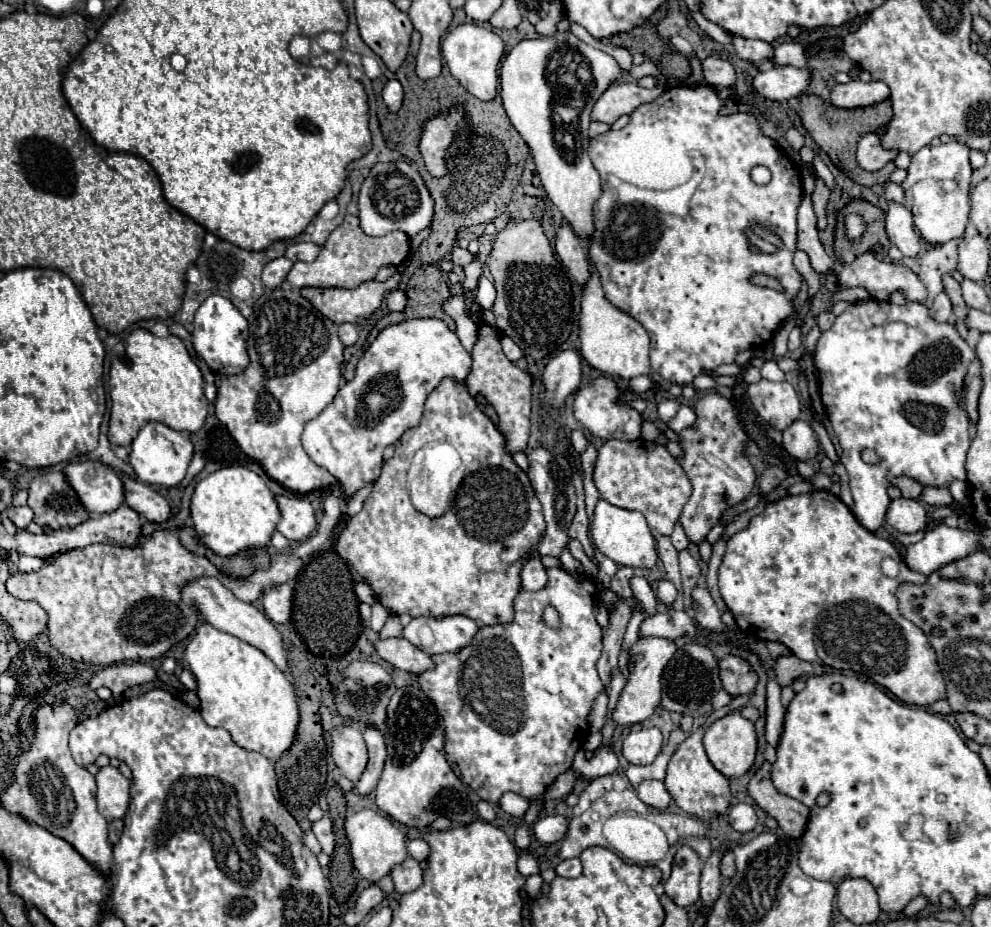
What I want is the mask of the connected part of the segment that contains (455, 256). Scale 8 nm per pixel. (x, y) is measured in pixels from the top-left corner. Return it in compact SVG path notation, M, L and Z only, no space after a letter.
M458 245L452 249L452 261L454 261L456 265L462 265L462 267L464 267L464 265L468 265L472 259L474 259L474 255L472 255L468 249L462 249L462 247L458 247Z

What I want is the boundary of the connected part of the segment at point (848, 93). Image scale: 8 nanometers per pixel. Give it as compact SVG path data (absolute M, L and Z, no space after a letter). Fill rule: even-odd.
M854 79L844 85L836 85L830 95L830 103L836 107L844 109L854 109L854 107L868 107L874 103L880 103L888 99L890 89L884 81L860 81Z

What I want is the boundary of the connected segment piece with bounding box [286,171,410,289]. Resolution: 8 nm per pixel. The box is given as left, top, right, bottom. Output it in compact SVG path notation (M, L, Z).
M360 171L350 173L350 183L352 183L352 201L348 203L346 217L340 227L336 227L326 243L322 245L318 257L312 263L294 263L292 271L288 273L286 283L294 285L298 289L302 287L344 287L352 289L358 287L364 281L370 281L376 277L378 269L384 265L400 265L408 253L410 253L410 239L402 231L392 231L386 237L368 237L360 225L358 225L358 191L362 185L362 175Z

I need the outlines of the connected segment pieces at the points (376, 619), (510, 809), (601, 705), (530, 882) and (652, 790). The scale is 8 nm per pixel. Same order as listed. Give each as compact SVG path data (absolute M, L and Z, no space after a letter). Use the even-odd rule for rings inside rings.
M376 601L376 603L372 605L372 619L370 619L370 627L372 627L374 631L380 631L380 629L384 627L386 619L388 619L388 611L386 611L386 609Z
M506 793L506 795L502 797L502 801L500 801L500 809L506 811L506 813L510 813L510 815L522 817L522 815L528 811L530 803L532 803L530 799L524 799L524 797L516 795L516 793Z
M602 691L596 697L594 707L590 711L590 719L588 719L590 721L590 729L592 731L600 731L602 725L604 725L604 721L606 721L606 715L608 715L608 695L606 695L606 691Z
M530 875L530 877L526 879L524 889L526 889L526 893L528 893L530 897L540 897L540 885L542 885L542 877L540 877L540 875Z
M642 781L636 789L638 797L650 805L650 807L656 807L656 809L666 809L668 803L672 801L670 793L666 791L664 783L662 781Z

